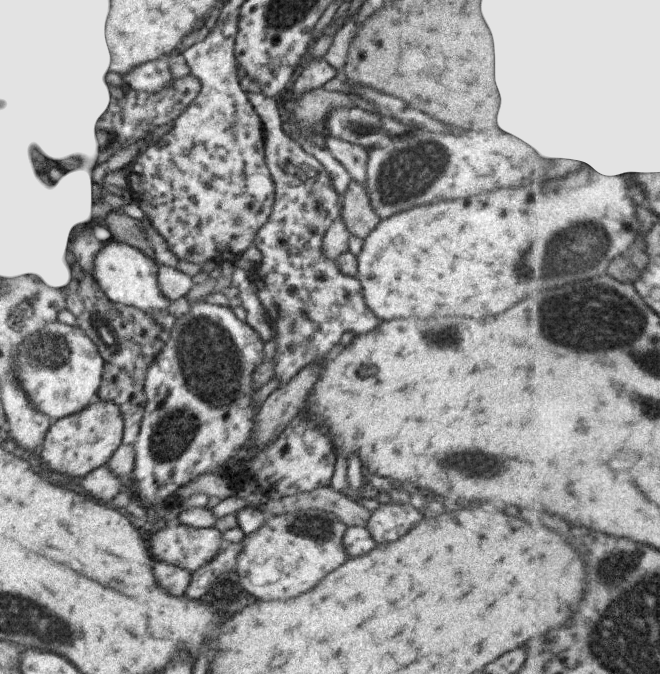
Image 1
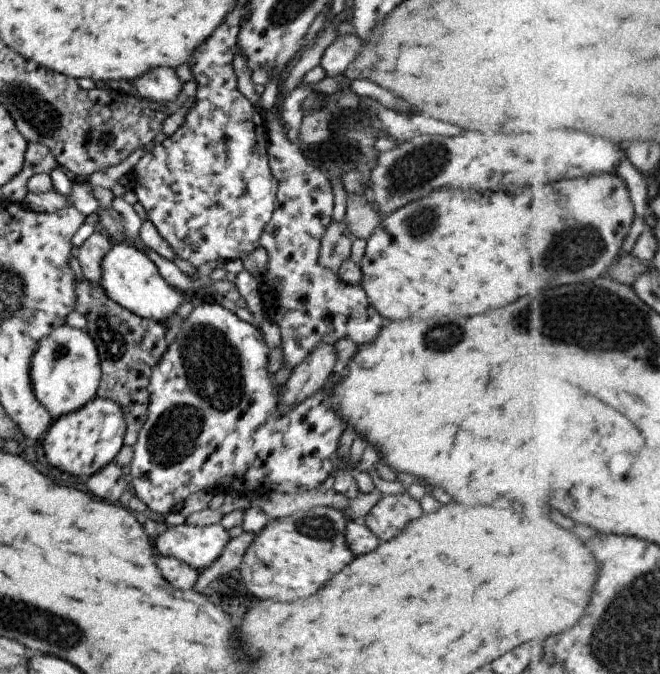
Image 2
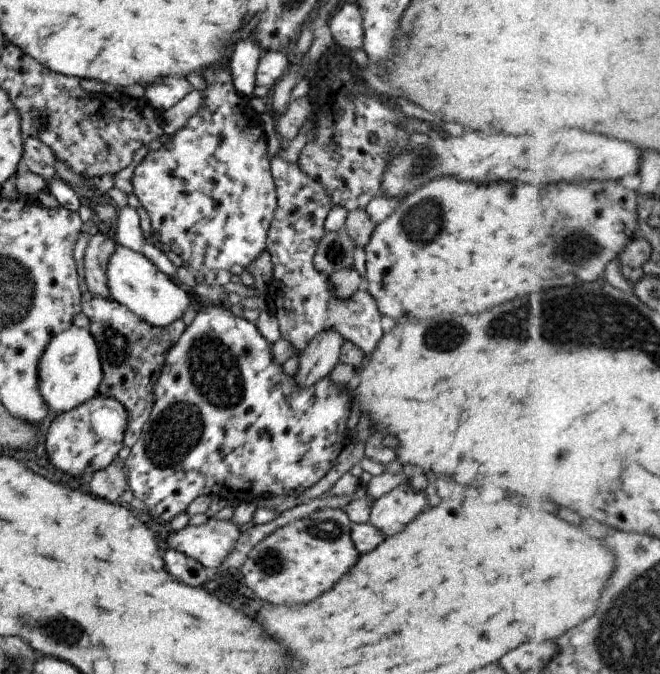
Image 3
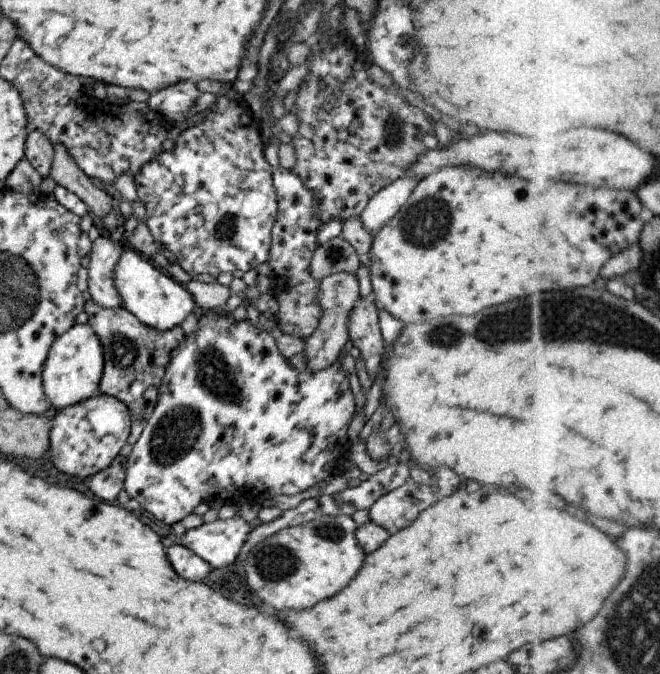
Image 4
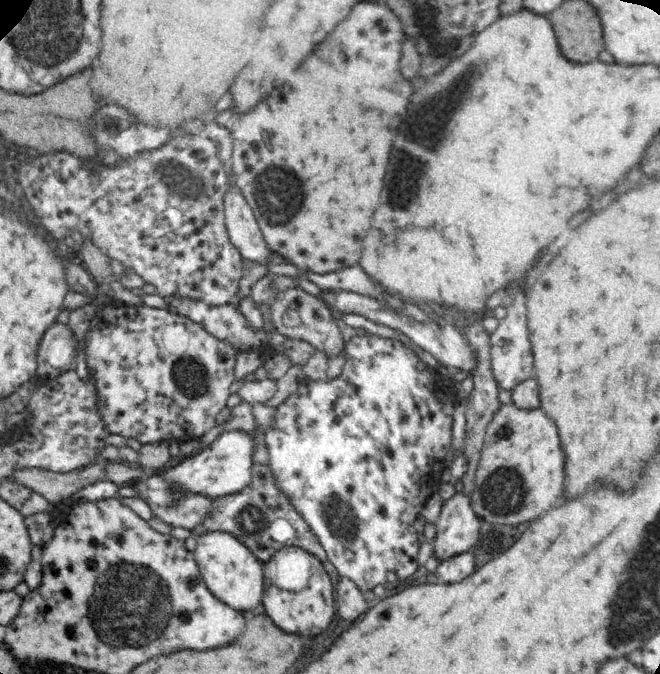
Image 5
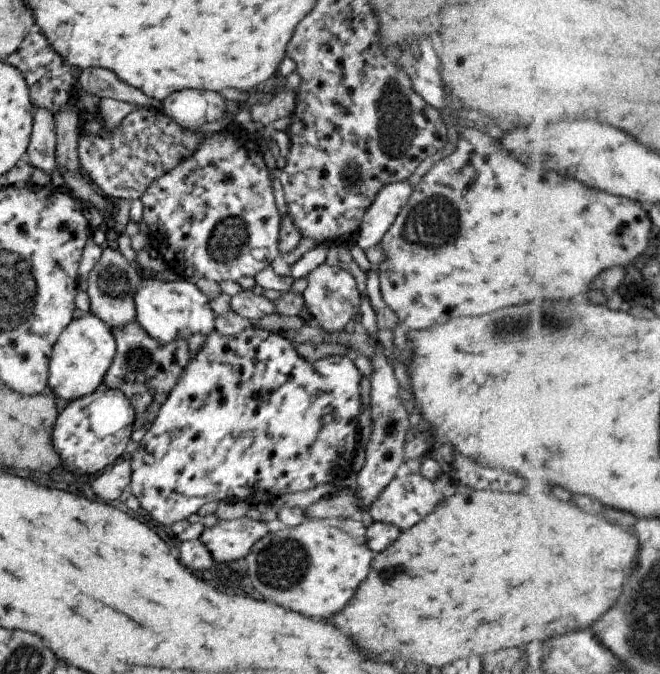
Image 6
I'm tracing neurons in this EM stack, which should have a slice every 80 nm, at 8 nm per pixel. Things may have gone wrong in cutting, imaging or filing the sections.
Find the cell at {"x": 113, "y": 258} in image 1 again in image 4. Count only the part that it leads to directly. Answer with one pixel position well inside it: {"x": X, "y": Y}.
{"x": 157, "y": 301}

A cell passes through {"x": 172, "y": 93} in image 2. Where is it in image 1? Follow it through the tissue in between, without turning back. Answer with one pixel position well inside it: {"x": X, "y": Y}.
{"x": 150, "y": 77}

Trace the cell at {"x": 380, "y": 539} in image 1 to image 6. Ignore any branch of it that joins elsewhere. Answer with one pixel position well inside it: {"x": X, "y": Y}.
{"x": 406, "y": 500}

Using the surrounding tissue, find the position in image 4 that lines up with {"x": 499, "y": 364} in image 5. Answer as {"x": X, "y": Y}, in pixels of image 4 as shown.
{"x": 389, "y": 498}

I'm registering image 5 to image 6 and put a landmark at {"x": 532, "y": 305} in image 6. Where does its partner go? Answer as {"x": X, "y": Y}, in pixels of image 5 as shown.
{"x": 400, "y": 145}

